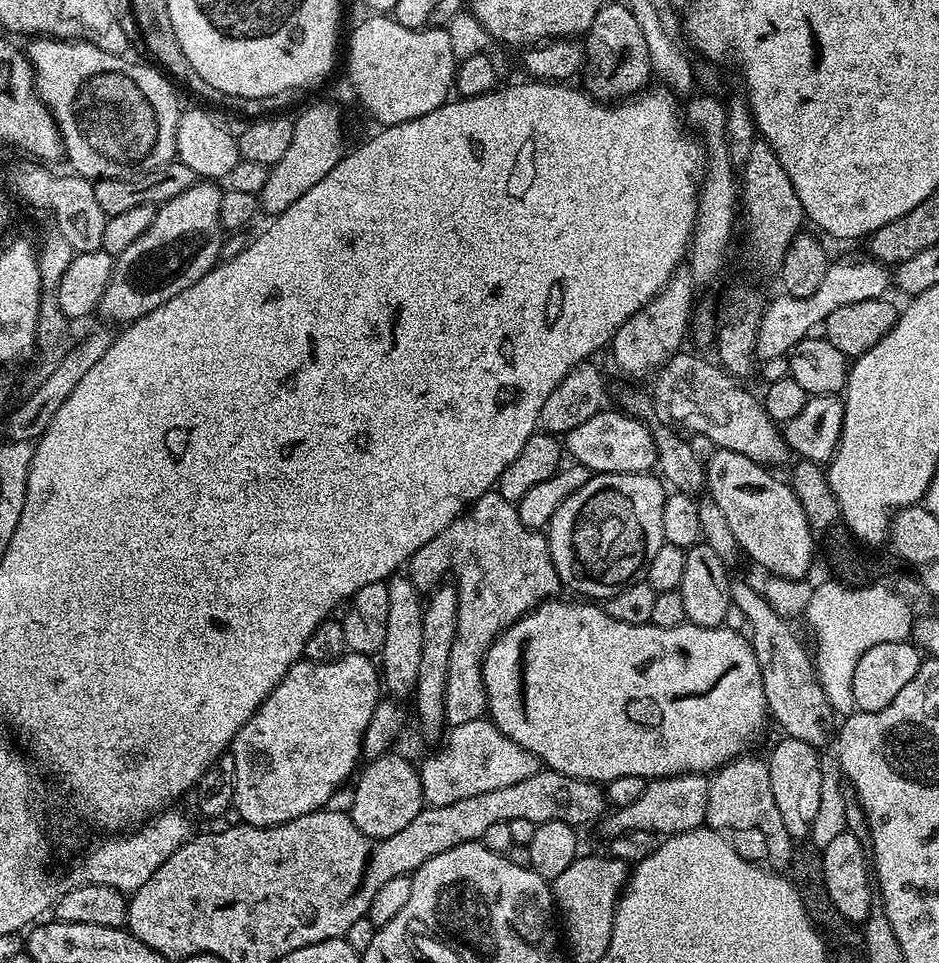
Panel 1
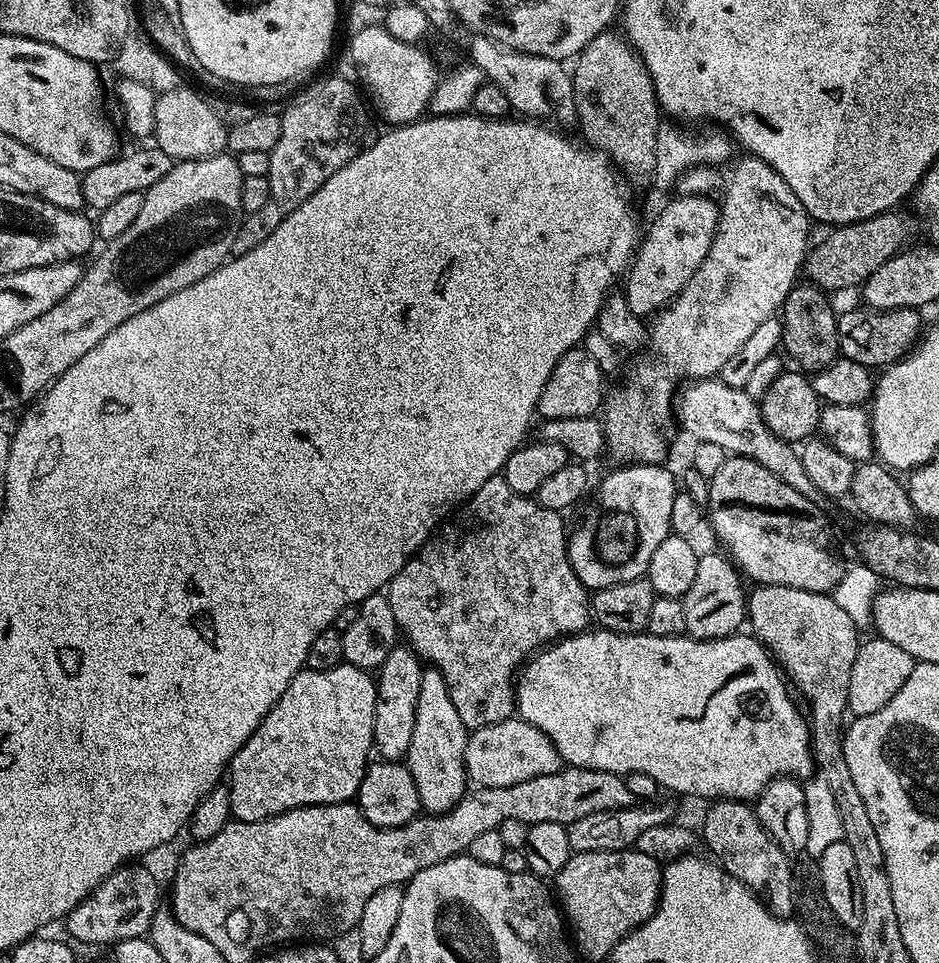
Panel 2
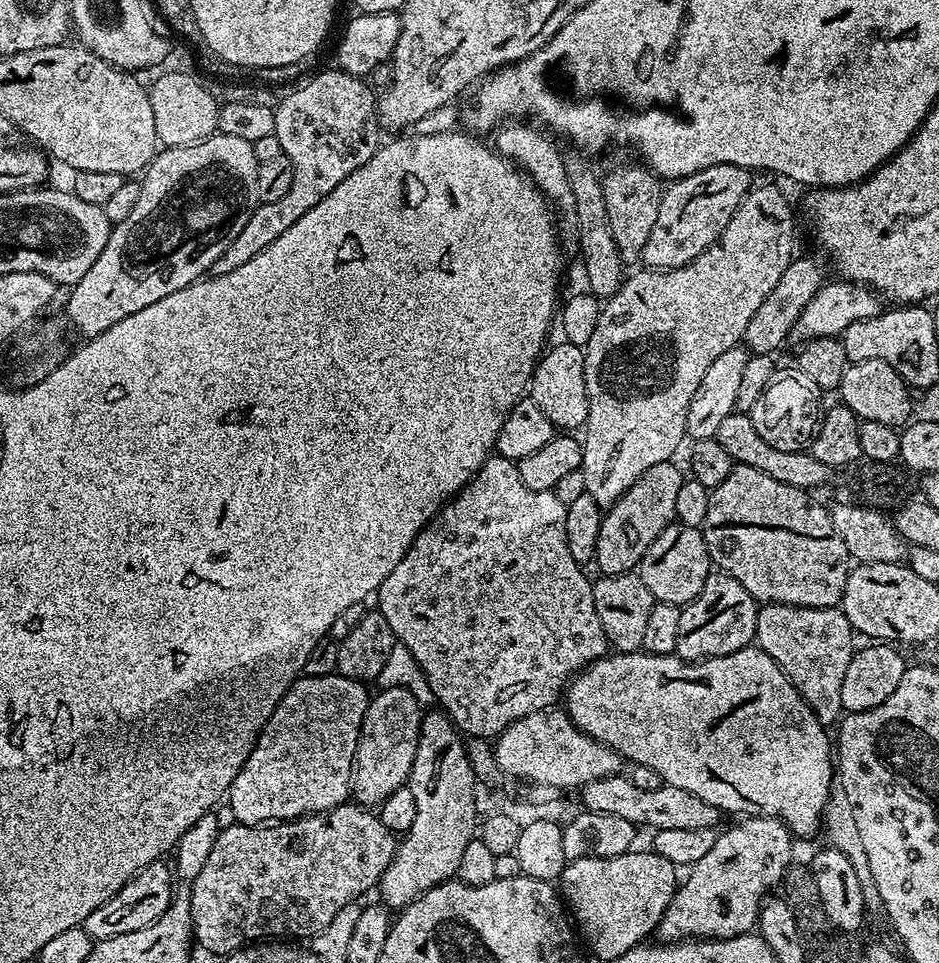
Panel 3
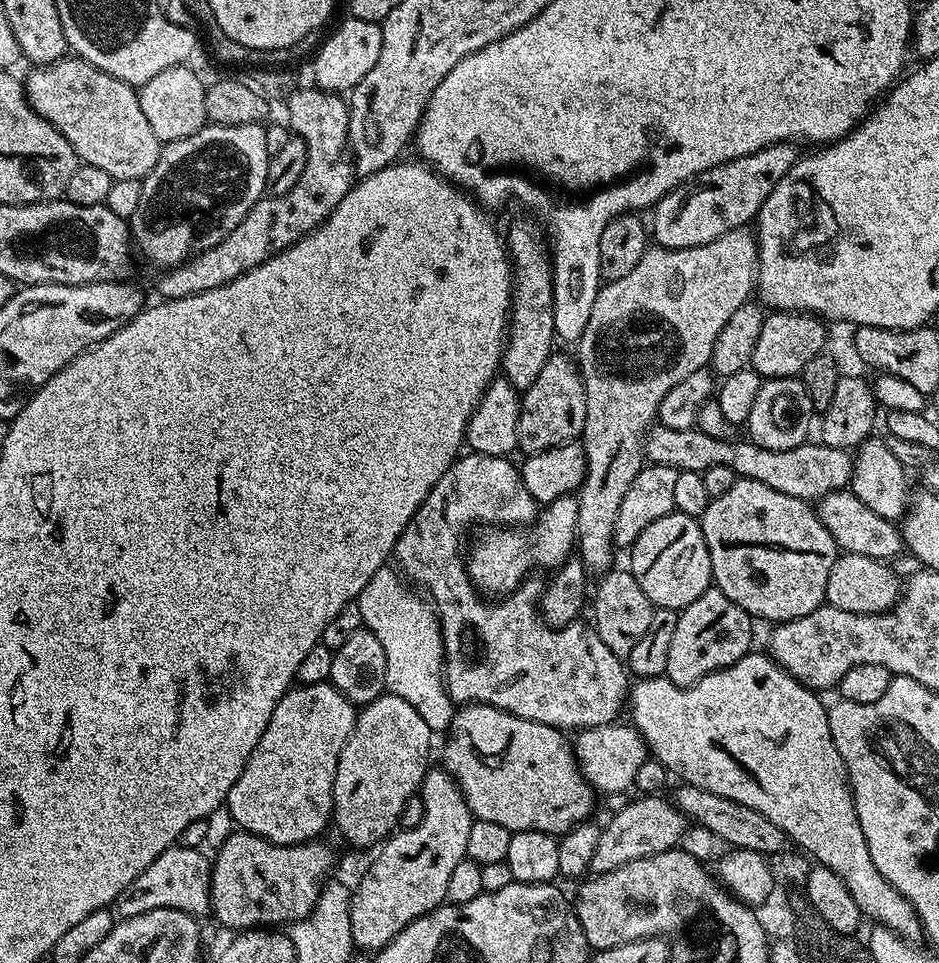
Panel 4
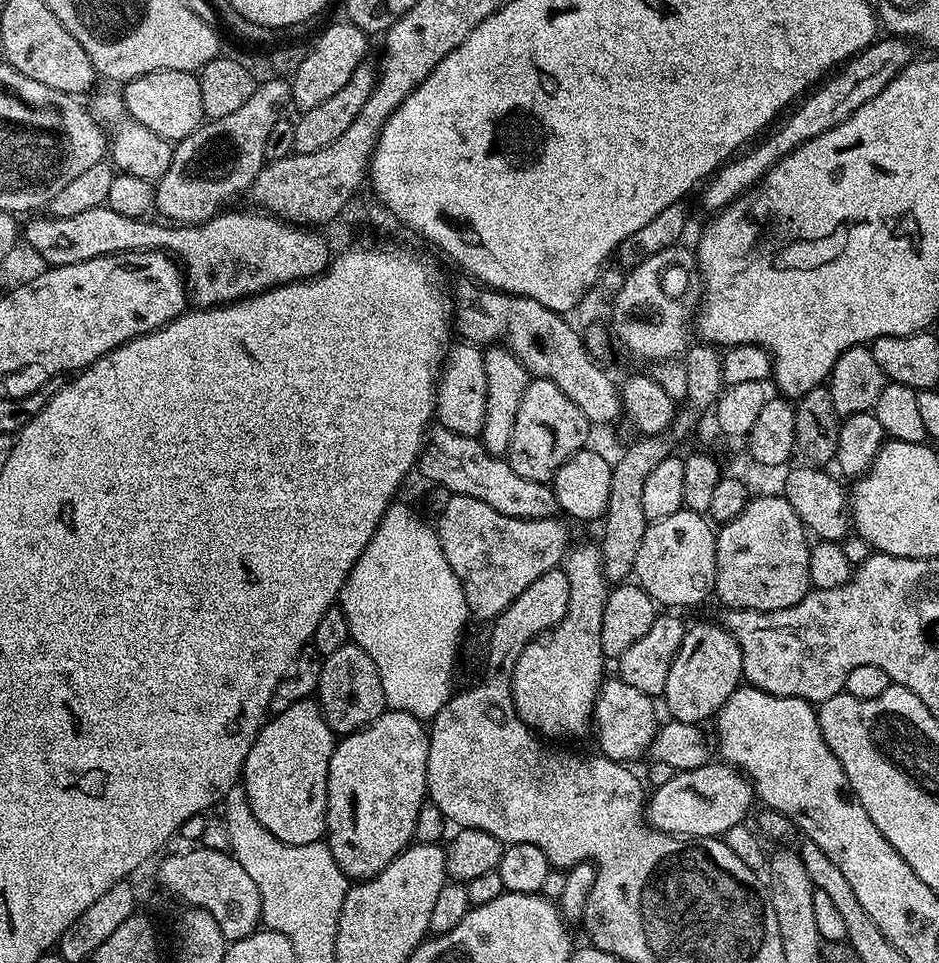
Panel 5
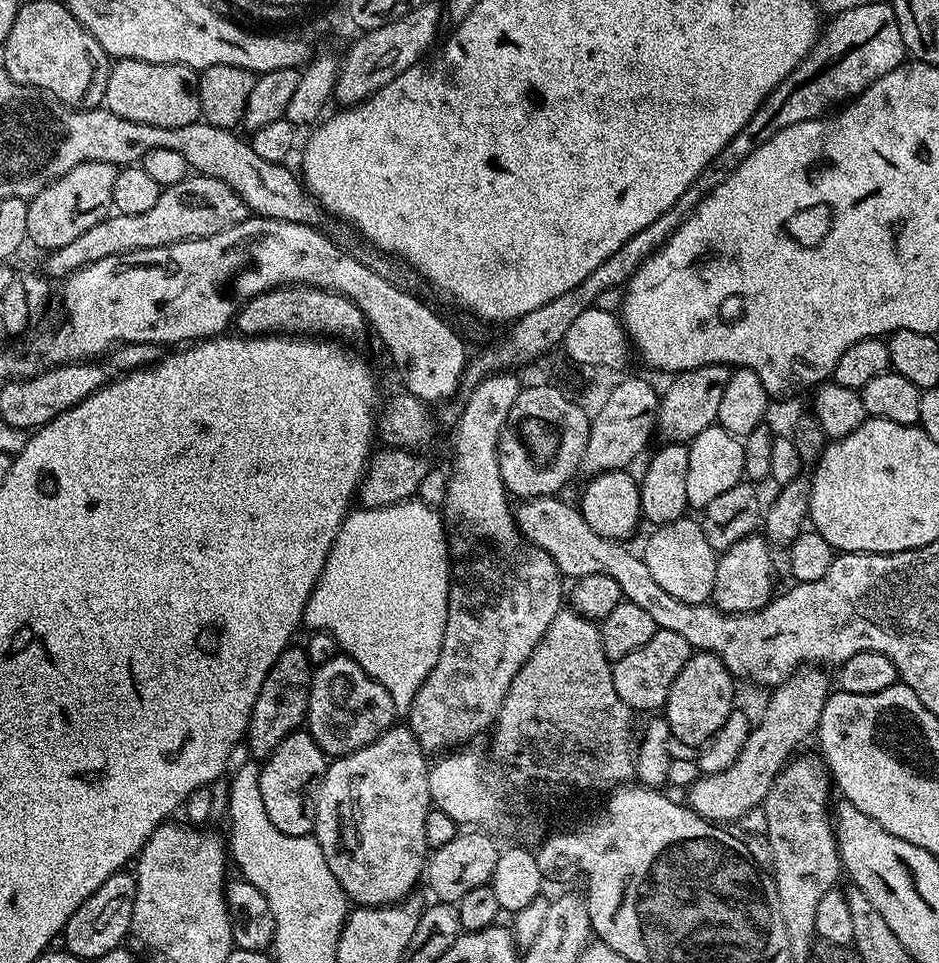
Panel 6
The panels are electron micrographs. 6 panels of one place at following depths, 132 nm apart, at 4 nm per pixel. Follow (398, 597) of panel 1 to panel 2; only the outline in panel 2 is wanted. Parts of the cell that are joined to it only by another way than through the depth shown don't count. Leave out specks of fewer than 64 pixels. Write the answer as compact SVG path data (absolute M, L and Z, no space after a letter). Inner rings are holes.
M397 646L390 650L386 662L378 669L376 682L376 709L372 743L377 757L400 760L407 757L410 738L414 738L414 718L418 706L418 685L422 683L422 661L411 648Z

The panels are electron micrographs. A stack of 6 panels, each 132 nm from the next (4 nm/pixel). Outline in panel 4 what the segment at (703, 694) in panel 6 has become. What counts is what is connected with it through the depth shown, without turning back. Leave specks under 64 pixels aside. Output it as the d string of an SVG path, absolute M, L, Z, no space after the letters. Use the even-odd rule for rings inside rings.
M708 587L702 595L694 598L694 602L690 602L690 606L679 609L674 634L670 638L670 654L666 654L664 675L670 682L674 682L674 686L689 688L702 678L730 667L743 656L749 655L752 624L753 617L742 610L742 606L730 602L722 590Z

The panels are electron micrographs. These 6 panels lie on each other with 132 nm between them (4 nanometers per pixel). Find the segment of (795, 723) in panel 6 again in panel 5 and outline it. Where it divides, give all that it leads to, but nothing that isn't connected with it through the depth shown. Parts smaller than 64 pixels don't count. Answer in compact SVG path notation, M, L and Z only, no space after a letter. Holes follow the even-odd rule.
M709 762L701 768L676 772L666 786L655 788L646 800L646 819L659 832L671 836L720 838L730 826L738 826L749 819L752 804L752 785L743 772L723 762Z

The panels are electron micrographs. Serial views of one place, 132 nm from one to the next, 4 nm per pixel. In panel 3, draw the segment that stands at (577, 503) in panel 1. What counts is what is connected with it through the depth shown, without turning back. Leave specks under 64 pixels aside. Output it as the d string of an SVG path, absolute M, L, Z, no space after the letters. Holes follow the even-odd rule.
M669 462L650 466L634 486L618 498L618 502L603 513L601 532L598 534L597 550L594 564L606 576L633 571L646 554L650 542L662 534L668 525L676 520L674 506L678 499L678 490L686 476L683 471L675 468L675 463Z

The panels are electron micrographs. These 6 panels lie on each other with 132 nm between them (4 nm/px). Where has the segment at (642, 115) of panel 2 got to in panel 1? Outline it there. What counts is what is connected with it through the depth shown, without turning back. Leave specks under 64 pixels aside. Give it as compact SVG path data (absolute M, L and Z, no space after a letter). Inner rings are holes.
M610 2L602 10L598 10L594 22L585 33L584 45L581 83L589 95L606 102L619 99L619 94L635 95L649 83L652 75L648 47L629 5Z

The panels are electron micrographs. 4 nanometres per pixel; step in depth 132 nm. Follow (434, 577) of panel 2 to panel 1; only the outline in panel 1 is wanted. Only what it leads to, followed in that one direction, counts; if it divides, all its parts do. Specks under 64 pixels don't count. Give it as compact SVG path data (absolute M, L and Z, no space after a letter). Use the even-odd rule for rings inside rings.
M493 490L482 494L463 514L451 520L446 527L441 530L437 536L430 542L423 544L406 565L407 575L412 581L412 585L419 589L421 593L427 594L441 583L442 578L447 572L456 572L456 580L454 579L454 587L458 594L458 622L456 623L456 633L454 634L454 650L450 650L450 670L446 678L446 710L444 711L444 719L449 725L455 726L462 722L474 722L481 719L488 711L488 695L484 692L484 656L488 653L489 646L495 642L496 637L501 632L505 632L514 622L518 622L526 615L527 612L533 612L536 607L545 600L551 600L557 595L558 590L561 591L562 585L558 574L554 570L554 562L550 558L550 550L548 549L548 538L543 531L536 531L528 528L519 518L519 510L517 505L510 500L504 500L500 497L500 493Z

